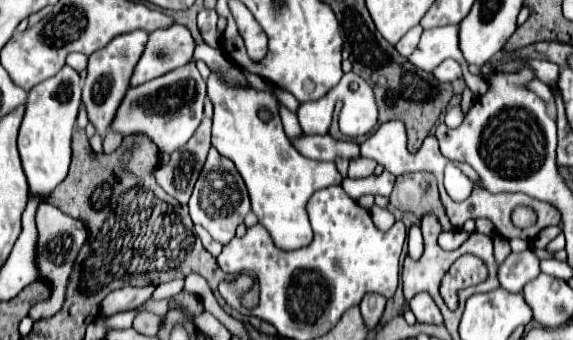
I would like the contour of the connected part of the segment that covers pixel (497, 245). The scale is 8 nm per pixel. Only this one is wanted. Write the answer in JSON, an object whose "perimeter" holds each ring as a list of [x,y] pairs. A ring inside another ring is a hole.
{"perimeter":[[[494,236],[494,256],[498,258],[498,264],[502,264],[510,256],[510,244],[502,236]]]}

